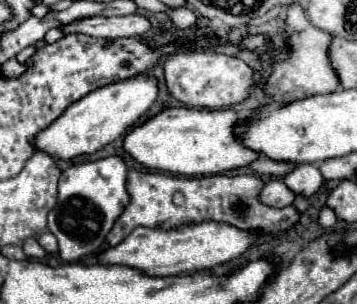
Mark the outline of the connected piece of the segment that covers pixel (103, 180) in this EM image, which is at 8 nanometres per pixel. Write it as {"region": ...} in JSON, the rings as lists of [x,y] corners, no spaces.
{"region":[[[106,157],[68,167],[58,181],[58,203],[48,213],[48,231],[58,239],[60,257],[66,263],[96,253],[120,217],[130,197],[126,193],[126,165],[120,157]]]}

